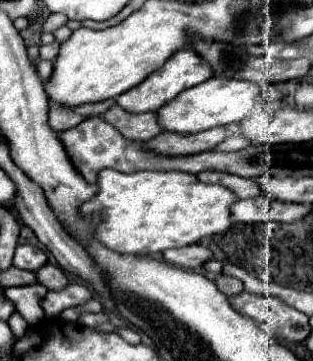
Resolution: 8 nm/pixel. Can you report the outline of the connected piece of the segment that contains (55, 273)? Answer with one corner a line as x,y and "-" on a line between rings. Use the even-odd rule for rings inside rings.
46,264
42,270
36,272
36,276
38,276
40,284
44,284
48,290
54,290
54,292
68,286
66,274
58,266
52,266
52,264

